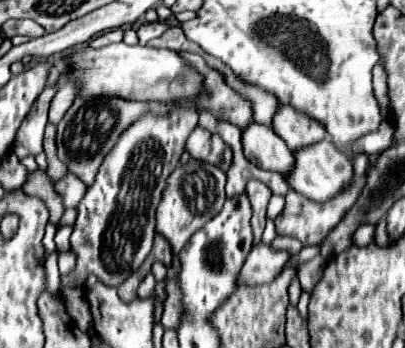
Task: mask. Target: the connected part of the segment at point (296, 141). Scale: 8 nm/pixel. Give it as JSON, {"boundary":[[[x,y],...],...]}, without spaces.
{"boundary":[[[280,105],[272,119],[272,129],[286,141],[286,145],[296,151],[300,147],[318,143],[326,137],[324,125],[320,125],[316,119],[298,113],[290,105]]]}

